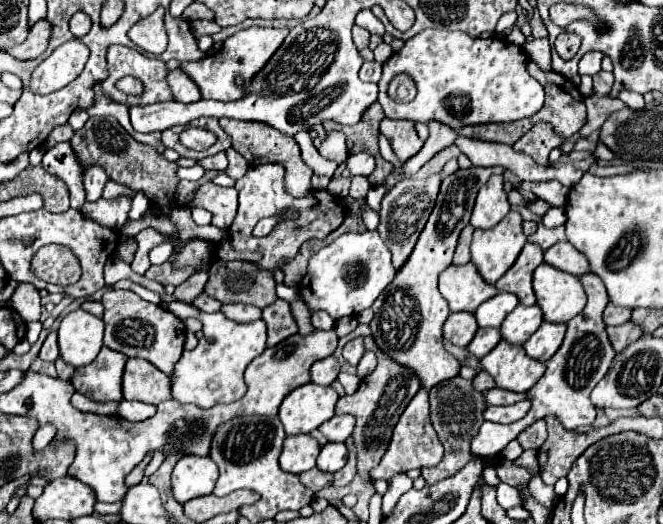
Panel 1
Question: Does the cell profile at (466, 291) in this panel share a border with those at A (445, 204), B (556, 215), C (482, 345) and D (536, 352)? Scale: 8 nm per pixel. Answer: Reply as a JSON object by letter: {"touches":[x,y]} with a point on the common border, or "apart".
{"A":{"touches":[440,292]},"B":"apart","C":"apart","D":"apart"}

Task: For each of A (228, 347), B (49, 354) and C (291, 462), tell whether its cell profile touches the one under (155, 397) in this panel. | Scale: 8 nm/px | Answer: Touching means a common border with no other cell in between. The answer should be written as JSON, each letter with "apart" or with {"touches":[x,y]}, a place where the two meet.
{"A":{"touches":[169,386]},"B":"apart","C":"apart"}

